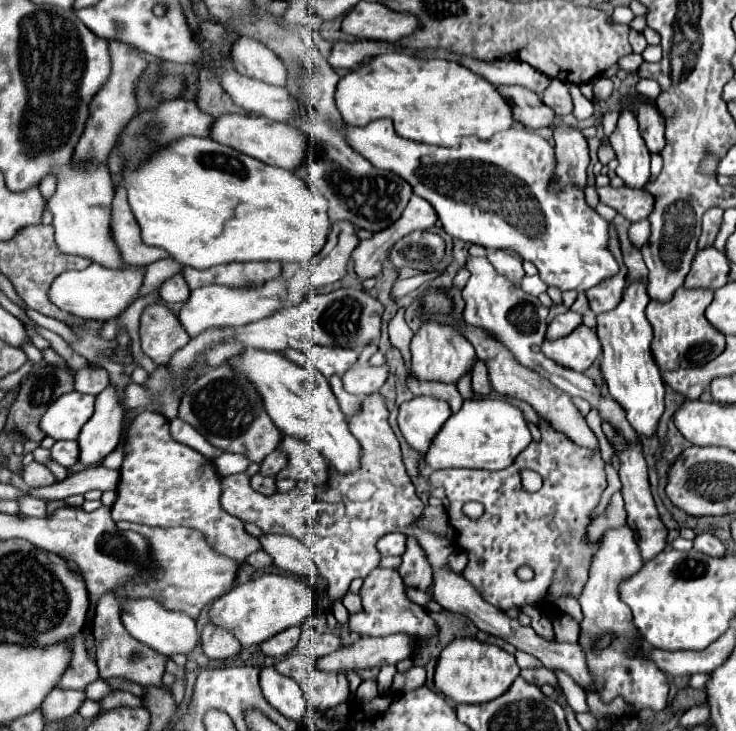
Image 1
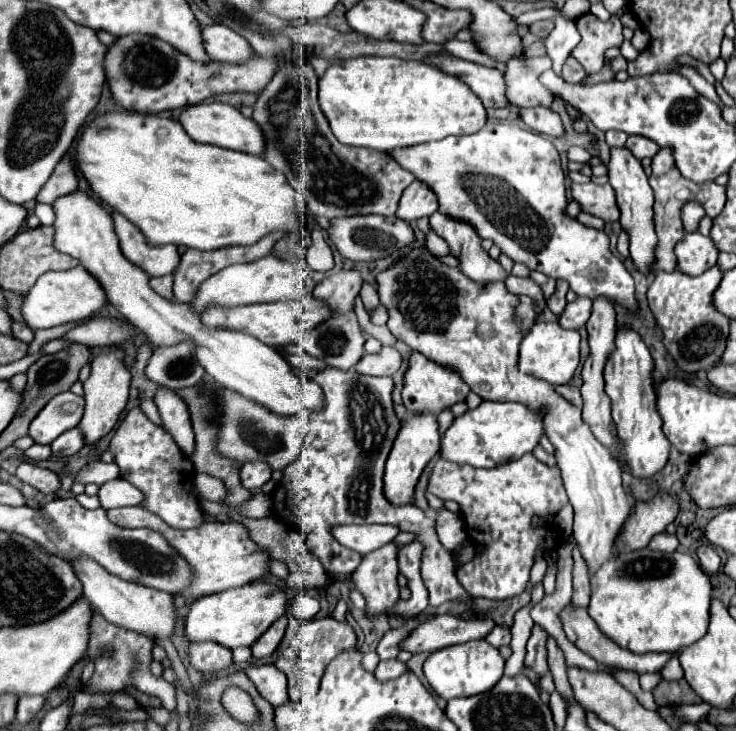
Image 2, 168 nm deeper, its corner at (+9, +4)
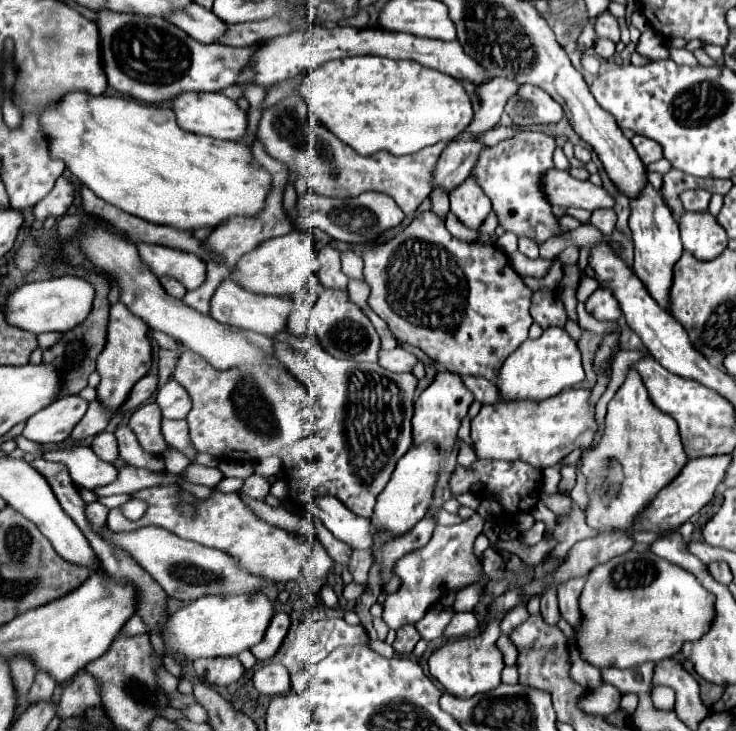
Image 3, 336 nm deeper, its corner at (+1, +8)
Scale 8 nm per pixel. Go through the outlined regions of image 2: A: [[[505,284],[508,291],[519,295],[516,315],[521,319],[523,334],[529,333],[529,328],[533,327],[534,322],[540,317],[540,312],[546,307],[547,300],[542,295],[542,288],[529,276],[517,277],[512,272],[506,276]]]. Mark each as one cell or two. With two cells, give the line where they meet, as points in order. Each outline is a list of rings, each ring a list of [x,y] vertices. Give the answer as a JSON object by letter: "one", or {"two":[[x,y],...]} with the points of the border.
{"A":{"two":[[519,296],[527,295],[532,300],[535,310],[535,321]]}}

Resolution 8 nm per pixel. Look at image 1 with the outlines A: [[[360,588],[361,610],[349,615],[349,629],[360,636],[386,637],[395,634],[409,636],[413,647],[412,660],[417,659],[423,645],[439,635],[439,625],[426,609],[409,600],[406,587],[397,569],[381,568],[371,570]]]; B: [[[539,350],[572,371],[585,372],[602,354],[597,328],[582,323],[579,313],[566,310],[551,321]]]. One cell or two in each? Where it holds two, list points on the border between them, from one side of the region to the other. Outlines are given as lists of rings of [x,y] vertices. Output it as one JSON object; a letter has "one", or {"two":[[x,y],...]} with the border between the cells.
{"A":"one","B":{"two":[[581,321],[565,336],[544,340]]}}

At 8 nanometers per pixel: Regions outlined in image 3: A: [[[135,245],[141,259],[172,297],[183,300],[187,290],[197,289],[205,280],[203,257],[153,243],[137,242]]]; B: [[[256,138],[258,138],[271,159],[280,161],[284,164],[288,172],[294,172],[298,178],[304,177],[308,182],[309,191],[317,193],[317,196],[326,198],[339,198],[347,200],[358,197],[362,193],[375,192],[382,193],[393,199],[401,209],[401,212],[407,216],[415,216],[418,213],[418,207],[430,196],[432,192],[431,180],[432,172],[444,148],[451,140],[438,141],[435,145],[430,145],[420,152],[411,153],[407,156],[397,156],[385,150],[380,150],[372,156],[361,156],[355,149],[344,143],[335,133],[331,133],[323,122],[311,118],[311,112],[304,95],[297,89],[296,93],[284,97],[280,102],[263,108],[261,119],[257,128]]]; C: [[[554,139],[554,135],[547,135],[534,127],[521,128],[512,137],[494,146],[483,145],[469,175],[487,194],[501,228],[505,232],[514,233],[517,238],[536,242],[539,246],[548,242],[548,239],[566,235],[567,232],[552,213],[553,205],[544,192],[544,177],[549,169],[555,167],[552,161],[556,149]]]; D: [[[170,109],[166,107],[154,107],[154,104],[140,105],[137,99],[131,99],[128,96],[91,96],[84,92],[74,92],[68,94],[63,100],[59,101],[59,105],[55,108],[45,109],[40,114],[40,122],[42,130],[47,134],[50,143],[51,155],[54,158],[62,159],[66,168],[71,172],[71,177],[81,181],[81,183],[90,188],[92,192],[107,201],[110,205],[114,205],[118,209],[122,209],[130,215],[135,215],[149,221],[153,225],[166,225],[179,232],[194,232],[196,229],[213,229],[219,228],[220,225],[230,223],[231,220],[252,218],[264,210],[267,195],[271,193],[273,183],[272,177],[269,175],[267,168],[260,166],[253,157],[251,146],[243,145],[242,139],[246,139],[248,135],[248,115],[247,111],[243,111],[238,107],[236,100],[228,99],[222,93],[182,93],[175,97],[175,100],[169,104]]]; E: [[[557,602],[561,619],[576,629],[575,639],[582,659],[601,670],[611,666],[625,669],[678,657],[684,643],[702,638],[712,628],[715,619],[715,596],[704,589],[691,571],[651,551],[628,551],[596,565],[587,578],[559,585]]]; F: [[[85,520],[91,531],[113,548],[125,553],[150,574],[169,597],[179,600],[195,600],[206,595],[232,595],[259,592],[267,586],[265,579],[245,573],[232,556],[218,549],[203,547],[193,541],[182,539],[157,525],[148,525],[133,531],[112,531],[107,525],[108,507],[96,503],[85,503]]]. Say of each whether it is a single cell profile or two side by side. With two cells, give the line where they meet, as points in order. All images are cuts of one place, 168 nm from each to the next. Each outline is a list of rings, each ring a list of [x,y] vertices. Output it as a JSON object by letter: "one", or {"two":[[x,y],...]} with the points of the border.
{"A":{"two":[[159,278],[162,275],[173,277],[187,289]]},"B":"one","C":"one","D":{"two":[[171,108],[176,122],[181,128],[205,136],[230,141],[236,140],[238,142]]},"E":{"two":[[587,578],[579,595],[579,610],[582,613],[582,620],[575,628]]},"F":"one"}

